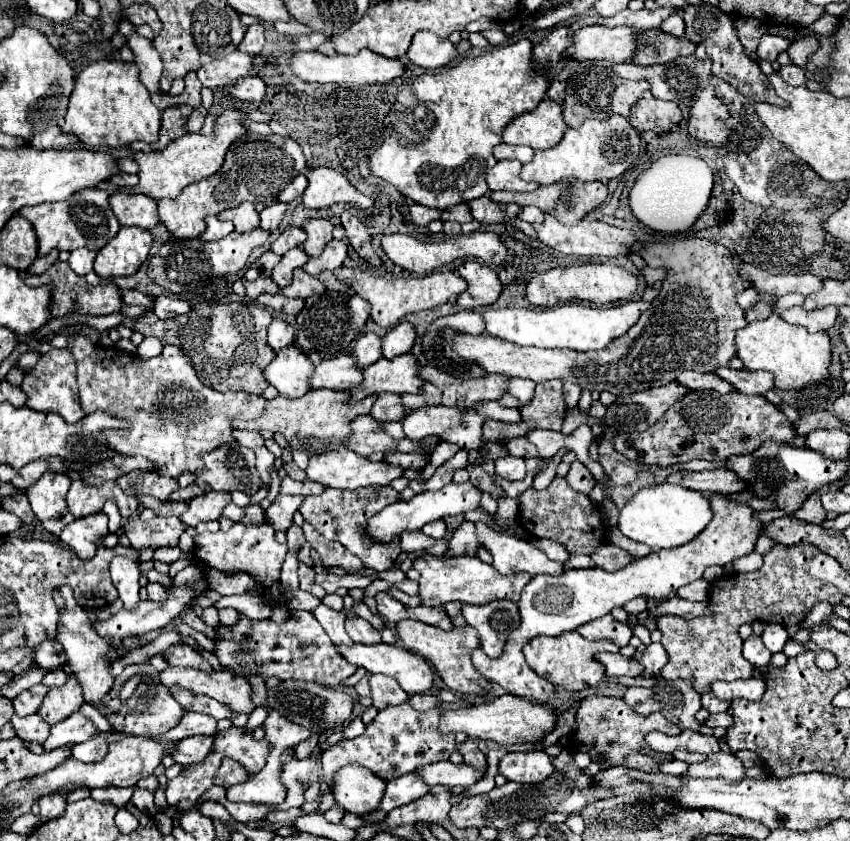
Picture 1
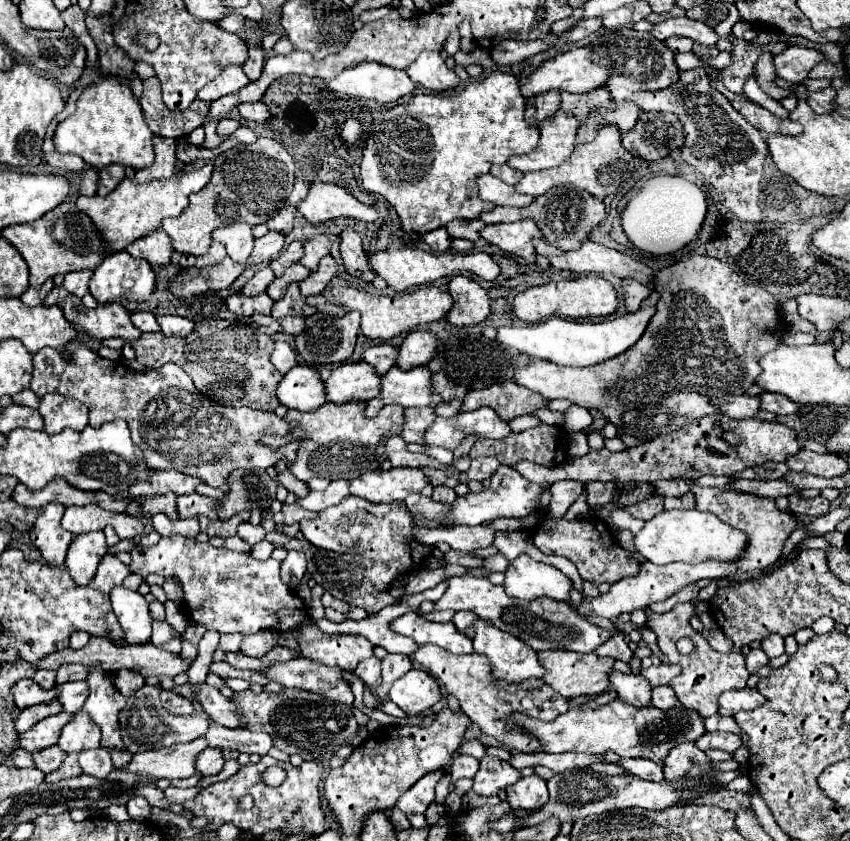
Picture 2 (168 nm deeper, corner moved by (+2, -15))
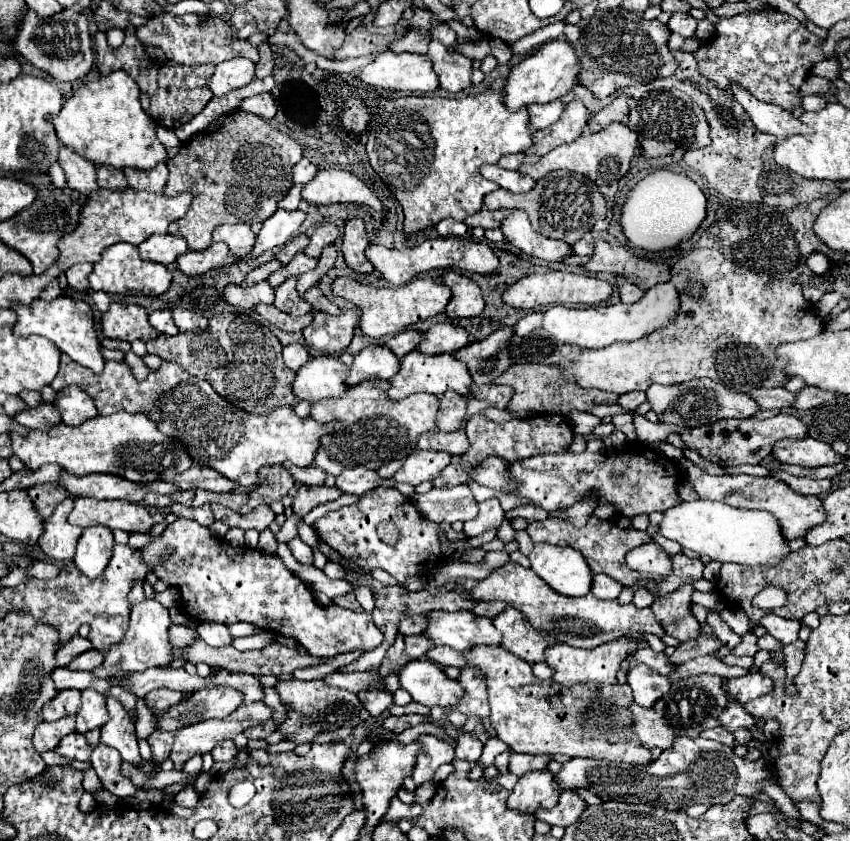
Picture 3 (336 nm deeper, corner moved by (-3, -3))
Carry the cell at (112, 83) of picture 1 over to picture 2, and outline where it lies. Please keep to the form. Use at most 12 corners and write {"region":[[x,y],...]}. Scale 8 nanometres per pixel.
{"region":[[91,84],[53,144],[101,170],[153,164],[131,88]]}

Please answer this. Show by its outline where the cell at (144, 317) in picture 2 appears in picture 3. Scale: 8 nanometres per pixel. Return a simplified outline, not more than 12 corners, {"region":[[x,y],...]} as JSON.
{"region":[[154,310],[148,320],[162,334],[176,334],[170,310]]}

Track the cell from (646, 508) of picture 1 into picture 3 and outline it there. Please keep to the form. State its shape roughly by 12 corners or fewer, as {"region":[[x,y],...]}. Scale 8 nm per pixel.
{"region":[[700,498],[658,532],[716,562],[778,564],[790,552],[770,512]]}

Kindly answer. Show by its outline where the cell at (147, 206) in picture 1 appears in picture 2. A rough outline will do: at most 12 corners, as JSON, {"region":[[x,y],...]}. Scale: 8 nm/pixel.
{"region":[[163,230],[135,240],[127,252],[151,266],[167,266],[173,246]]}

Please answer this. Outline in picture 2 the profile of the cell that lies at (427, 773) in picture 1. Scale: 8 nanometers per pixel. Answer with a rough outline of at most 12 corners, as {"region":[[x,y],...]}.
{"region":[[485,754],[473,790],[493,796],[521,780],[509,762]]}

